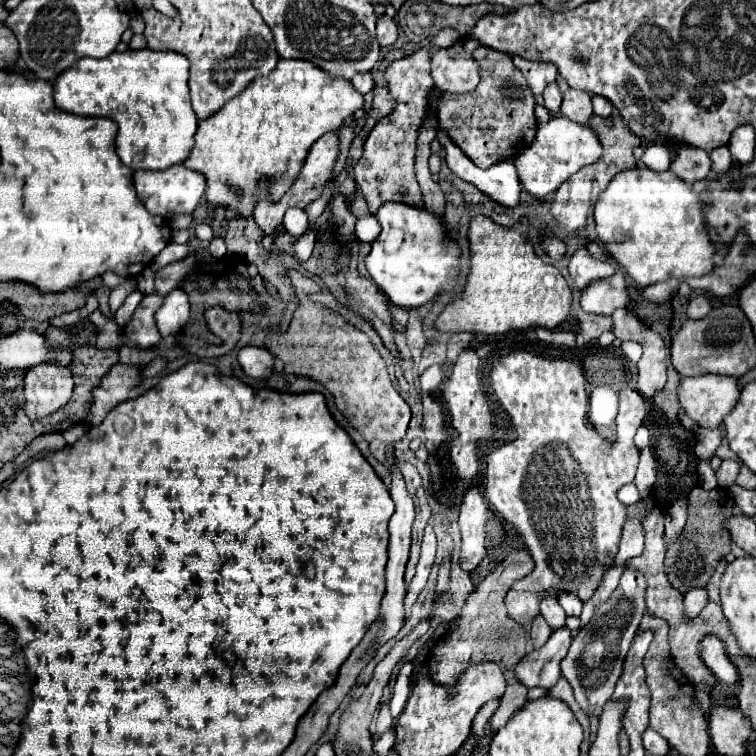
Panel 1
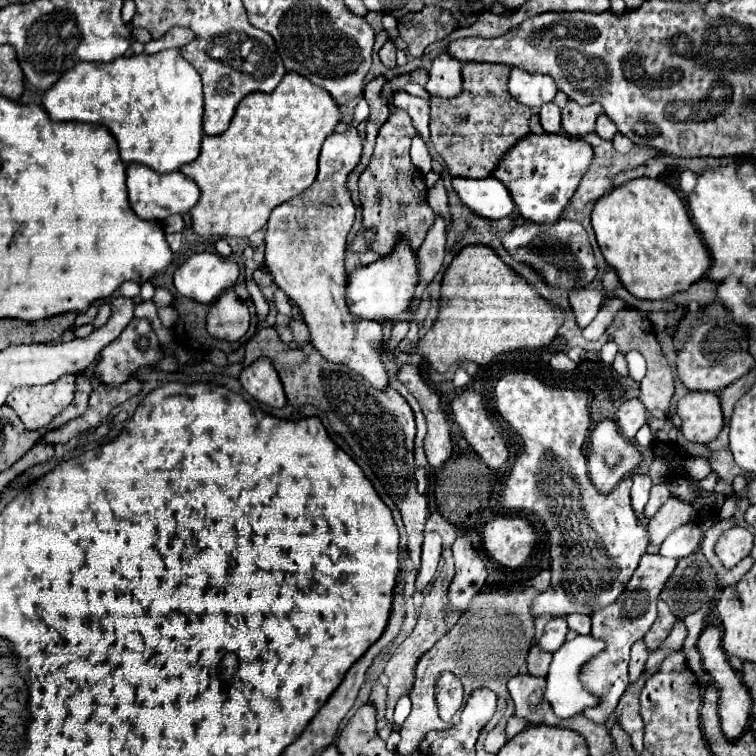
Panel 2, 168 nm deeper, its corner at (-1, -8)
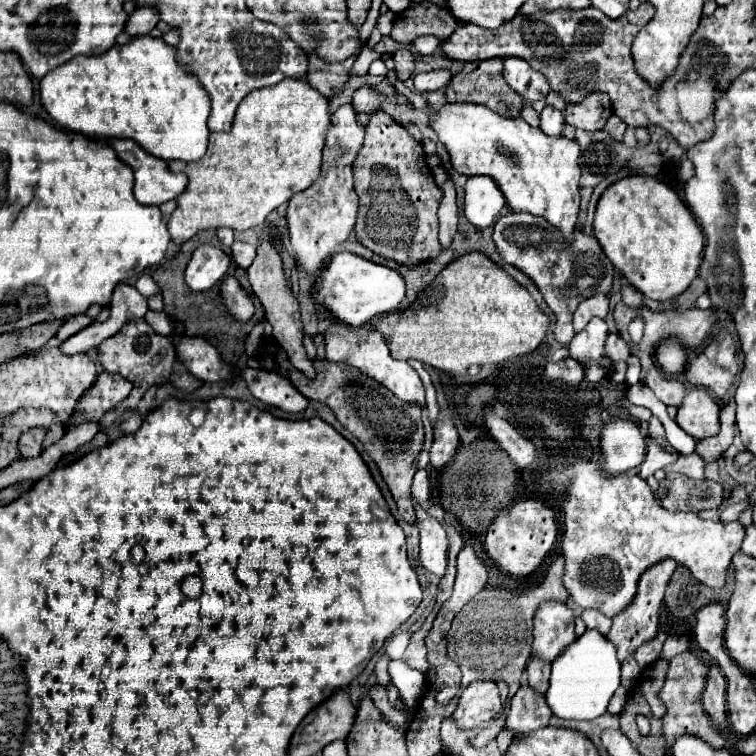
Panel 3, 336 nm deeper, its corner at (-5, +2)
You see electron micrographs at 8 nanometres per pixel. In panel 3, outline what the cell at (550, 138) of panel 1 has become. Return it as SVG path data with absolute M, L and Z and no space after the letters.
M444 103L430 115L430 127L448 149L450 163L460 175L492 177L512 211L544 217L566 243L574 239L580 205L580 147L574 139L548 137L520 117L502 117L476 103Z

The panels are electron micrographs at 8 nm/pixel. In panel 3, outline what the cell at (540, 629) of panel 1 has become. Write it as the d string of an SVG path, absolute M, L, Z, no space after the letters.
M530 661L526 671L528 671L528 685L536 693L546 695L546 691L548 691L548 679L550 679L550 667L544 665L544 661Z

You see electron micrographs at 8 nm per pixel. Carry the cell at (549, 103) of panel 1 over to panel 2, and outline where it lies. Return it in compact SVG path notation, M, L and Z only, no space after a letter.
M544 103L540 107L540 123L544 127L546 133L560 133L562 127L560 127L560 109L556 103Z

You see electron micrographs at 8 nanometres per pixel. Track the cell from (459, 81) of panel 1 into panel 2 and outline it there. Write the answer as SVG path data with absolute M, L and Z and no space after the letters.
M448 53L434 59L426 91L436 97L452 99L462 93L462 63Z

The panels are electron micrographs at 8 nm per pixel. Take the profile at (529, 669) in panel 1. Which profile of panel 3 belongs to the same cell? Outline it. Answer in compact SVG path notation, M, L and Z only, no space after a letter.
M528 685L520 687L512 699L510 713L506 717L506 729L512 733L530 733L548 725L552 711L546 705L546 699L538 693L532 693Z

